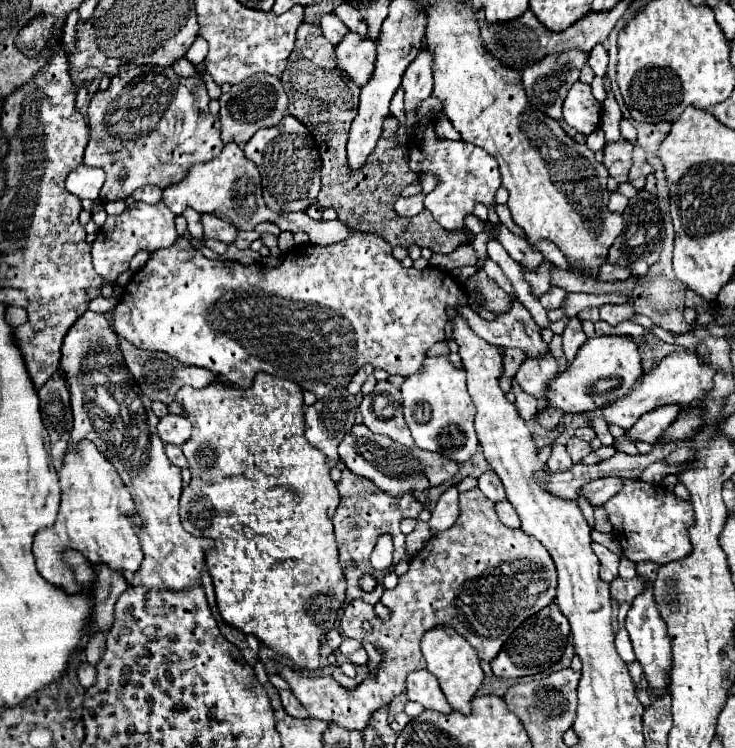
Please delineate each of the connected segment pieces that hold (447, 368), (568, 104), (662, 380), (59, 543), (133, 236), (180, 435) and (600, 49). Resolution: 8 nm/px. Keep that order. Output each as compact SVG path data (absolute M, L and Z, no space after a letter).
M448 356L426 358L422 368L408 376L402 384L404 420L410 426L412 438L418 448L438 452L454 462L466 462L478 450L474 432L474 402L466 390L466 372L456 368Z
M584 82L572 84L564 100L564 120L580 134L588 136L600 126L602 104L592 96L592 90Z
M676 350L676 352L668 354L652 372L644 374L632 392L628 392L624 398L616 400L614 404L602 408L602 416L608 424L616 424L616 426L628 430L634 426L634 422L642 414L656 410L658 406L666 406L666 404L688 406L696 400L702 400L706 396L706 392L712 390L712 386L714 386L714 374L716 374L716 366L702 362L696 352L692 354L690 350Z
M84 440L78 450L70 450L64 456L64 464L60 468L60 486L62 486L62 502L56 522L50 528L42 528L34 538L34 558L40 576L52 586L62 588L66 594L78 594L80 584L70 572L68 562L62 560L64 550L76 550L84 554L84 558L96 566L110 566L110 570L136 572L142 564L142 548L138 540L140 526L136 524L136 516L126 516L124 512L134 510L134 502L126 486L122 486L120 476L112 462L108 462L98 448Z
M134 202L120 216L108 216L92 244L92 260L94 260L96 272L104 280L114 282L120 272L128 270L128 264L138 250L154 252L154 250L172 246L178 238L174 218L176 214L164 202L158 202L158 204Z
M168 414L164 418L160 418L158 422L158 436L162 438L164 444L176 444L182 446L192 434L192 424L190 420L182 418L182 416L174 416Z
M598 44L592 52L590 52L590 60L588 60L588 66L592 68L592 72L596 76L604 76L606 74L606 66L608 66L608 52L602 44Z

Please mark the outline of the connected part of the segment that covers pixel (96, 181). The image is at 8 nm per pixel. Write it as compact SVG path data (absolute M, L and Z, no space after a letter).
M80 164L66 178L66 190L78 198L98 200L98 192L104 184L104 170L96 166Z

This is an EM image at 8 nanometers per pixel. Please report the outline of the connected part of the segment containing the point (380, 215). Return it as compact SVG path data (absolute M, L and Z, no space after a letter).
M302 24L296 32L296 48L292 58L288 58L288 66L282 74L284 90L290 98L288 112L298 118L314 136L314 142L320 150L320 178L322 188L318 198L312 204L320 208L334 208L338 212L338 220L344 222L352 230L360 232L376 232L384 236L384 240L392 246L408 248L418 244L420 248L430 248L432 252L448 254L462 242L470 240L470 234L446 232L438 222L434 222L428 210L422 210L418 216L400 218L394 210L394 202L400 198L402 188L418 180L418 174L408 168L408 148L396 142L398 122L394 116L388 118L388 126L384 124L384 136L378 140L368 162L352 170L346 158L346 140L352 118L358 114L358 94L360 88L354 80L342 72L336 64L334 46L322 36L322 30L314 24Z

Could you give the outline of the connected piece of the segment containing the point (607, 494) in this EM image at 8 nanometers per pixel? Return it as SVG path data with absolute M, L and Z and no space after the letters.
M598 478L596 482L590 482L588 486L582 486L578 496L586 498L594 508L604 506L606 500L610 500L616 490L620 490L622 480L620 478Z

